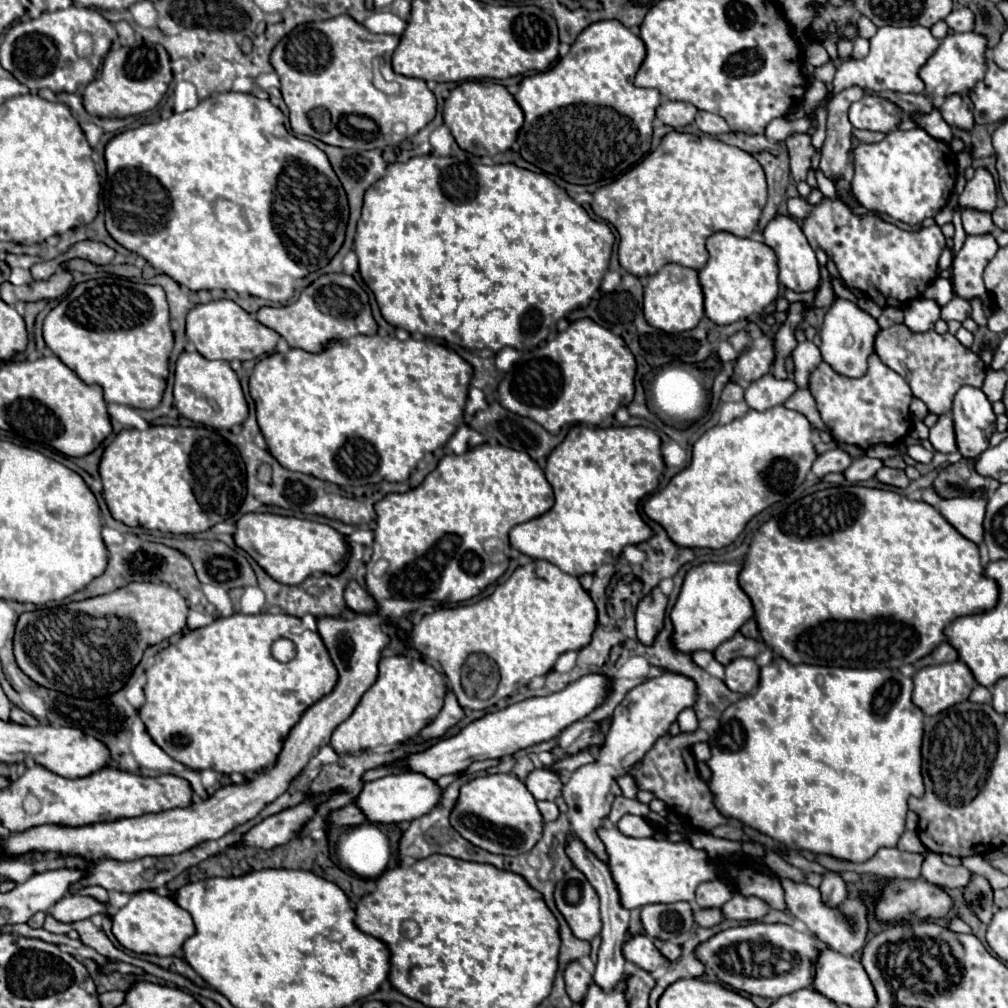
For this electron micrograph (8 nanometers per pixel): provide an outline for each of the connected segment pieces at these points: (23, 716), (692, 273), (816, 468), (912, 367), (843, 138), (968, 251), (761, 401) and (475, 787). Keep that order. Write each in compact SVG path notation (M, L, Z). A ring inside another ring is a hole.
M14 706L14 708L12 708L12 712L10 712L10 720L12 720L12 722L16 722L16 724L28 724L28 726L38 724L38 720L36 720L34 716L30 716L28 712L20 710L18 706Z
M666 264L658 274L650 276L644 286L644 316L648 324L670 334L692 330L704 318L704 296L698 272L680 264Z
M834 448L834 450L828 450L828 452L818 456L818 460L812 466L812 472L818 478L822 478L822 476L826 476L830 472L844 472L846 468L850 468L852 462L854 462L854 458L846 450Z
M896 324L888 330L880 330L876 336L876 352L890 366L898 372L910 386L912 394L920 398L930 412L934 414L950 414L952 410L952 396L962 386L980 388L986 376L986 368L976 352L970 352L962 346L954 334L938 334L936 330L928 332L912 332L906 324Z
M850 86L834 96L828 104L828 124L826 124L826 142L822 146L820 168L832 180L846 170L848 154L852 148L852 124L848 120L848 108L852 102L864 96L864 88Z
M978 234L978 236L968 236L962 250L958 252L954 260L954 294L960 298L972 298L980 296L982 302L988 300L986 288L982 284L982 270L986 264L994 258L998 252L998 242L994 234Z
M766 374L748 384L744 400L752 410L768 410L776 404L784 404L796 392L796 388L796 382L790 378L780 380L774 374Z
M490 774L474 778L460 788L458 804L450 814L450 824L460 836L486 852L518 856L530 852L542 838L544 818L522 780L518 780L514 774Z

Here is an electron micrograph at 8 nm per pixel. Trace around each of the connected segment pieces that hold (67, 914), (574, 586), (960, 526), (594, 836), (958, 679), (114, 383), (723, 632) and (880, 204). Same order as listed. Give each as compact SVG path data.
M68 894L64 898L60 898L54 908L50 910L50 914L58 920L58 922L78 922L78 920L86 920L96 912L106 912L108 906L96 902L90 896L80 896L80 894Z
M534 560L526 566L516 568L514 574L504 584L500 584L490 596L482 598L480 602L470 606L458 606L458 608L440 608L434 614L426 614L412 628L410 644L424 656L428 664L438 664L442 668L462 708L482 710L484 702L466 698L460 684L460 668L470 654L482 652L482 654L488 654L492 660L496 660L500 670L500 684L494 696L506 698L512 692L516 692L520 686L526 686L532 678L548 674L554 668L560 654L588 646L594 630L596 630L596 606L590 594L580 586L578 578L562 572L558 566L546 560Z
M922 490L922 500L938 508L938 512L968 540L982 542L982 520L986 508L986 492L974 490L966 498L940 498L932 490Z
M664 672L658 678L648 678L634 690L626 694L622 704L614 710L612 726L606 736L604 746L598 752L598 758L594 764L578 768L570 780L564 784L564 800L568 804L568 818L572 824L572 832L578 840L584 842L586 850L592 852L598 860L608 864L606 848L598 836L598 830L604 826L604 820L610 814L612 800L620 796L620 788L616 784L616 776L622 776L630 772L632 764L644 758L644 754L654 746L658 738L662 738L670 724L676 722L678 714L684 708L692 708L698 698L696 682L684 674L678 672Z
M956 660L948 664L926 666L914 674L912 702L928 716L968 700L976 678L972 670Z
M104 276L98 280L76 284L62 302L50 310L44 320L46 346L78 374L84 384L98 384L104 390L104 400L126 404L140 410L156 408L166 390L168 358L174 346L170 330L170 312L164 290L160 286L138 284L118 276Z
M704 562L700 566L692 566L686 572L682 590L670 614L674 624L672 640L678 650L712 652L724 640L730 640L740 630L740 626L754 616L754 606L738 584L740 570L740 562Z
M924 128L894 130L882 142L860 144L854 150L852 192L874 212L888 214L904 224L920 224L924 218L934 218L954 190L958 176L956 154L946 142L932 138Z

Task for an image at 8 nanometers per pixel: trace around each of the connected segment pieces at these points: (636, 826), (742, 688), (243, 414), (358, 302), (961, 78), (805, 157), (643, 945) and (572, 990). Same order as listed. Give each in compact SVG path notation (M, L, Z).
M624 814L620 820L618 820L618 830L626 836L634 836L634 838L652 838L654 832L656 832L656 826L648 820L644 820L642 816L636 816L634 814Z
M740 658L732 660L732 664L726 666L724 682L732 692L750 694L758 686L758 678L760 678L760 668L754 662L754 658Z
M182 352L176 362L174 378L174 404L184 418L218 430L230 430L248 418L248 404L240 380L228 362L206 360L198 352Z
M324 274L302 290L300 298L288 306L264 306L256 318L276 330L290 348L306 352L322 352L334 340L346 340L352 334L376 334L378 324L372 318L372 308L364 288L348 274Z
M978 32L948 34L940 42L940 48L934 52L934 56L920 70L920 78L926 84L926 94L936 98L952 92L960 92L960 94L970 92L974 84L980 82L986 74L986 48L988 48L988 38L984 34Z
M796 134L792 136L788 142L788 152L790 152L790 160L792 164L796 164L798 168L808 168L810 166L810 158L814 156L816 148L812 146L812 140L808 134Z
M634 936L624 944L624 958L634 962L638 968L652 972L660 966L670 966L670 960L660 954L648 936Z
M572 962L564 972L564 980L566 980L566 992L570 1000L576 1004L582 1004L582 1000L586 998L588 986L592 984L592 974L586 972L578 962Z

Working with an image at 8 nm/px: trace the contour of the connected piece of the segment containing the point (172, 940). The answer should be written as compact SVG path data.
M152 890L136 892L130 902L112 918L112 932L118 942L136 954L156 954L174 956L180 952L184 940L188 940L196 928L190 912L180 908L170 896L160 896Z

